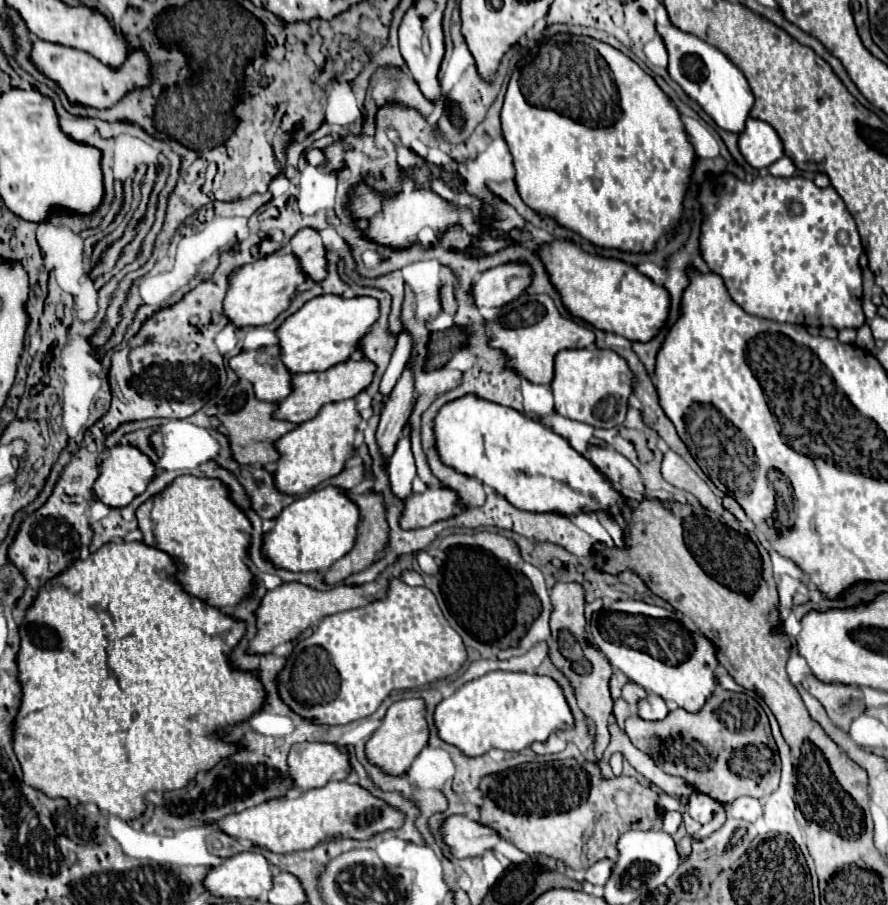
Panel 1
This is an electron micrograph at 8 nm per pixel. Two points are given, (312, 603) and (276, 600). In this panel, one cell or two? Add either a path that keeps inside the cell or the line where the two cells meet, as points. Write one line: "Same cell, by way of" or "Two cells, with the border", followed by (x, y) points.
Same cell, by way of (294, 596)

